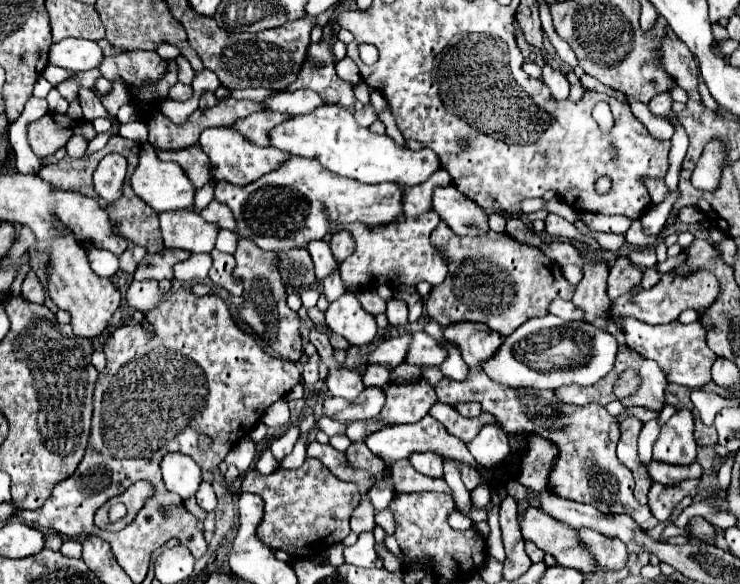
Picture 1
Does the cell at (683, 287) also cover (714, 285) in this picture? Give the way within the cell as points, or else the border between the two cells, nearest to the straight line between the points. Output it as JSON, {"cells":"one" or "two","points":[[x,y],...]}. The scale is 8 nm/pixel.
{"cells":"one","points":[[707,280]]}

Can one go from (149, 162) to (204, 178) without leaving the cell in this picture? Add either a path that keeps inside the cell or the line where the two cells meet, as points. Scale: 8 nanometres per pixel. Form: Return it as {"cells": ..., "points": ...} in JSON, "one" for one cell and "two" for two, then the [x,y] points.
{"cells":"two","points":[[157,151],[158,158],[161,158],[164,162],[177,162],[182,166],[182,170],[186,172],[190,182],[197,189]]}

